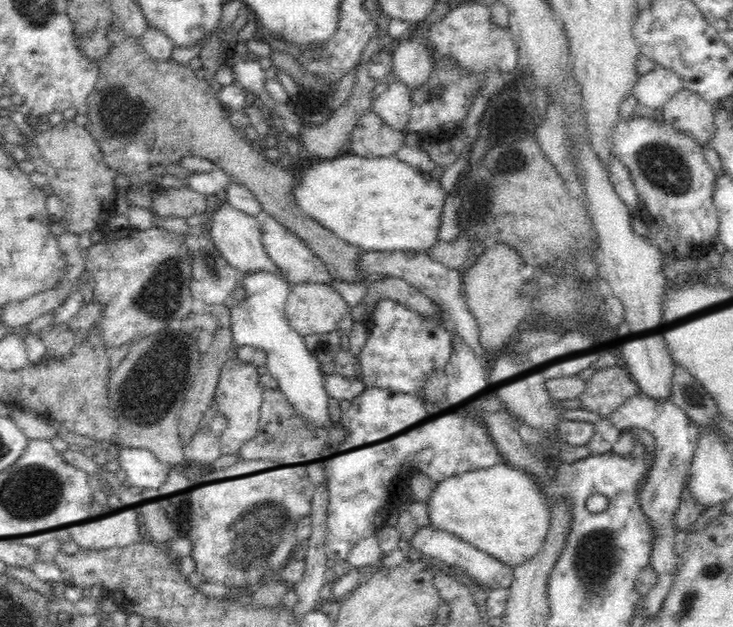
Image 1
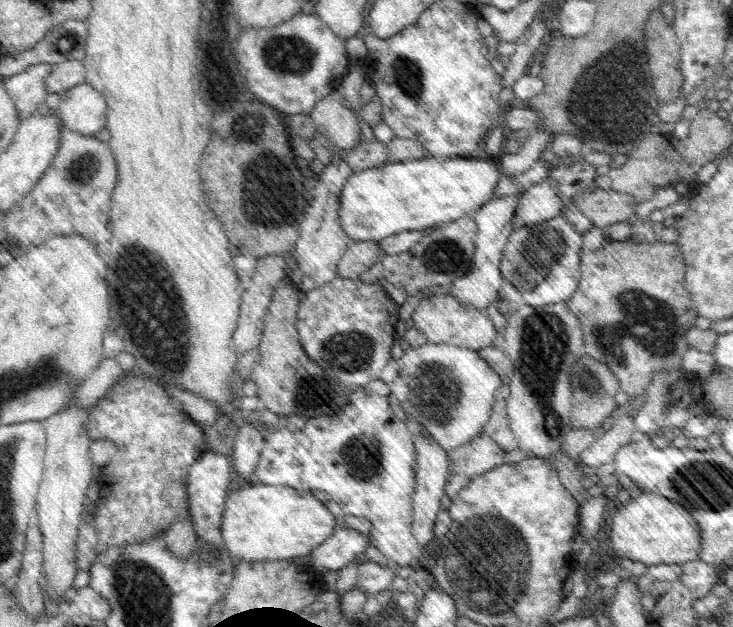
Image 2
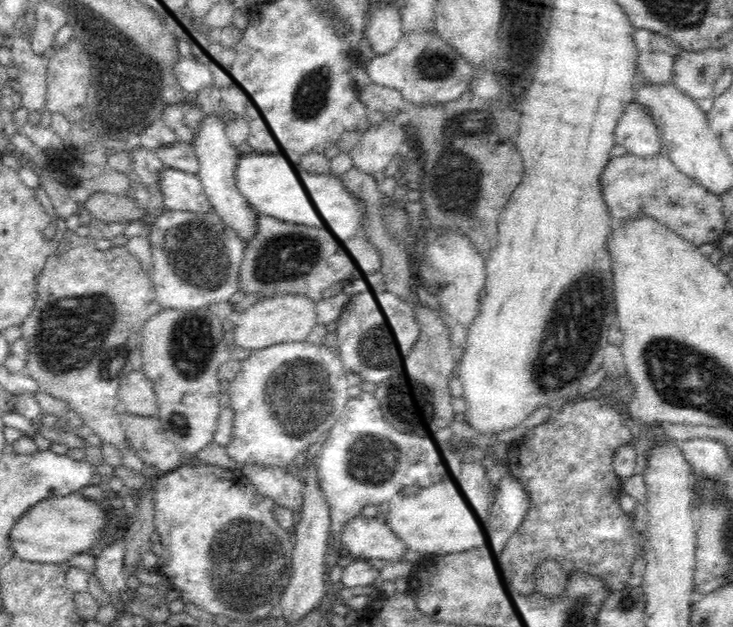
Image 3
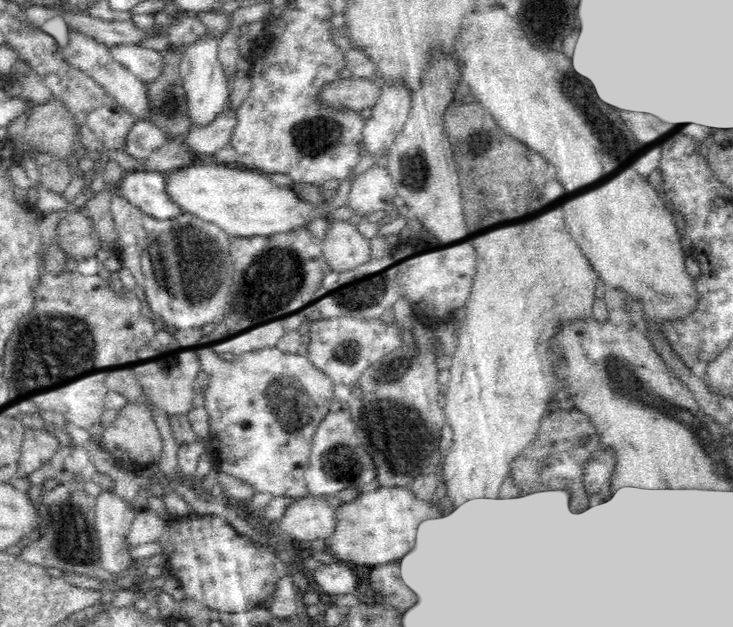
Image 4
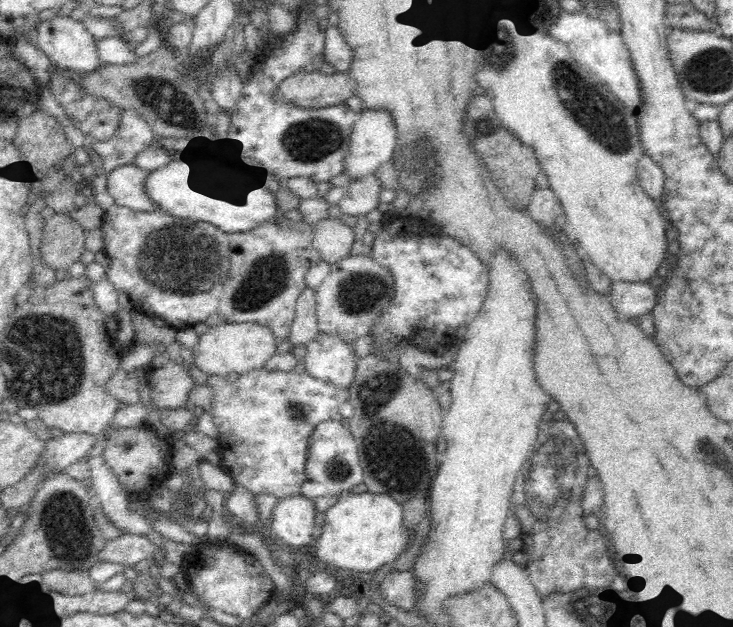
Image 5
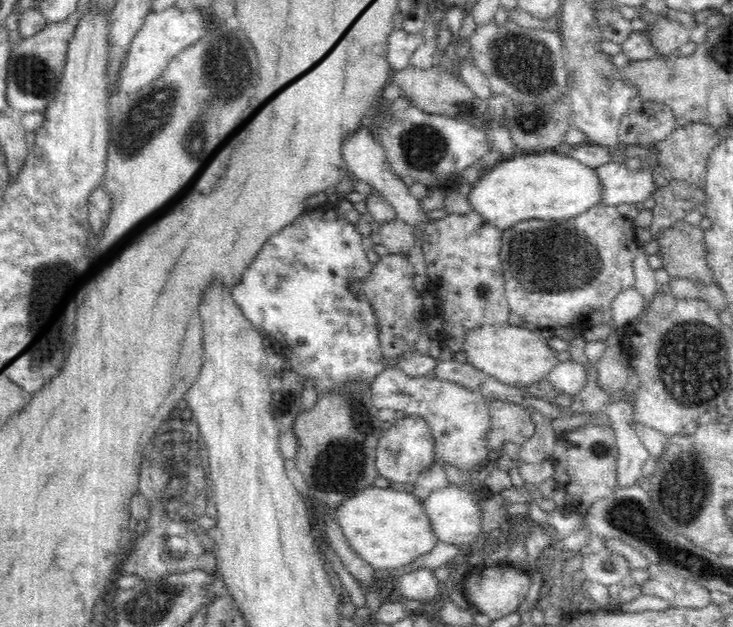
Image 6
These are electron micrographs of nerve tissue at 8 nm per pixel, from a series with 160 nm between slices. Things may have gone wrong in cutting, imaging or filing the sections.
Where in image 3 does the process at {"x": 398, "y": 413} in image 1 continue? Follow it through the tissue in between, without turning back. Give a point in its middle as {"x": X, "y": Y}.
{"x": 364, "y": 462}

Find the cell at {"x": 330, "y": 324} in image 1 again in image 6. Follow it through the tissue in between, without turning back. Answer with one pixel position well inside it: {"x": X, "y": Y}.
{"x": 517, "y": 357}

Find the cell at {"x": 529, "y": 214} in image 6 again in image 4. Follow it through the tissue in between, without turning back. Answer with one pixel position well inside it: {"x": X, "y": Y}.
{"x": 243, "y": 203}

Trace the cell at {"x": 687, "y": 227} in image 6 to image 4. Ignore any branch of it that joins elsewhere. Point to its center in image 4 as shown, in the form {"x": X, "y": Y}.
{"x": 76, "y": 236}

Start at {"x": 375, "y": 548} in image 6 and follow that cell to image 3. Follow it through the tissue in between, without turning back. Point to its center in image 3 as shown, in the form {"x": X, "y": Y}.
{"x": 451, "y": 517}

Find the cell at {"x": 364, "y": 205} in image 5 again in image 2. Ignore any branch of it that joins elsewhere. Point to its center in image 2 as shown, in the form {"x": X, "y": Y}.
{"x": 331, "y": 120}

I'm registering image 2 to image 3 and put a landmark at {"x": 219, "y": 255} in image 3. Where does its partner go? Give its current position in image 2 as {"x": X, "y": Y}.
{"x": 520, "y": 259}

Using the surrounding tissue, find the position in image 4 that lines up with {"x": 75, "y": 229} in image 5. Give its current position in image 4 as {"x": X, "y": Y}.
{"x": 77, "y": 234}

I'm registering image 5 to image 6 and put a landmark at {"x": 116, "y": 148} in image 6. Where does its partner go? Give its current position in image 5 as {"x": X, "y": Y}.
{"x": 626, "y": 138}

